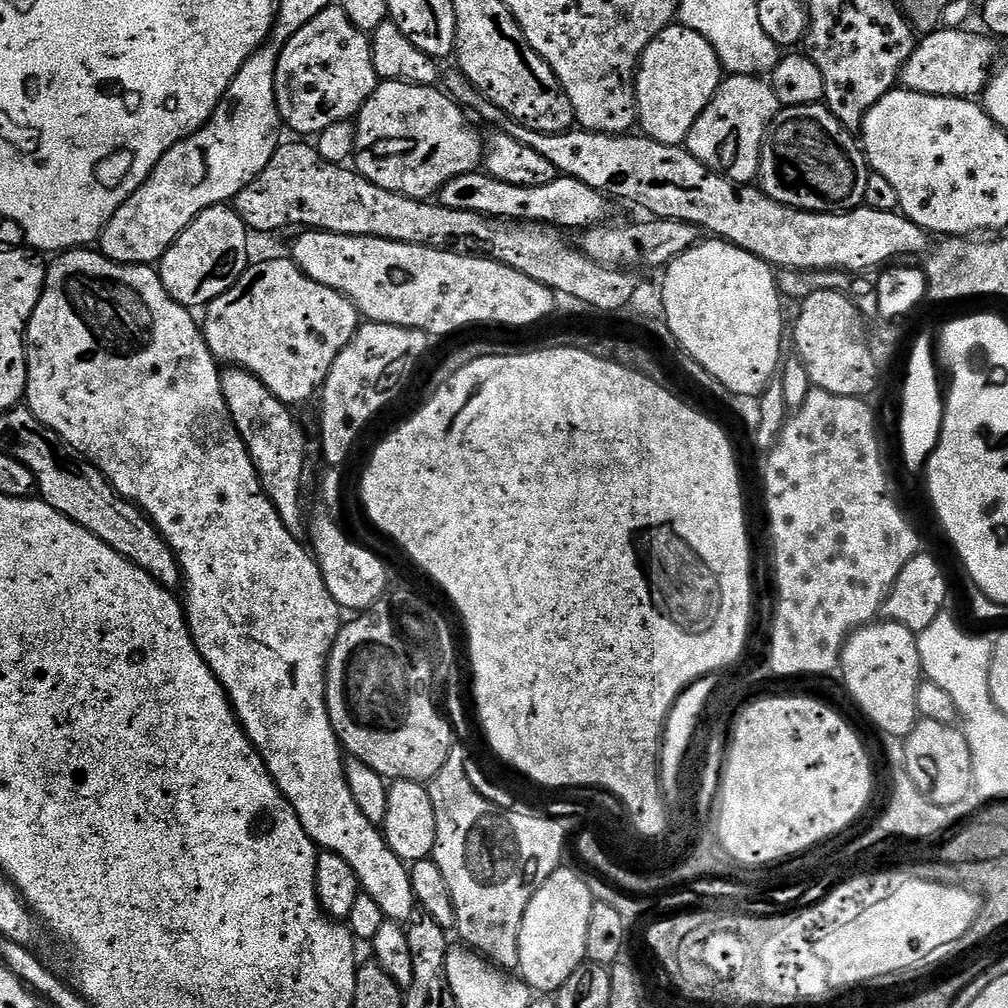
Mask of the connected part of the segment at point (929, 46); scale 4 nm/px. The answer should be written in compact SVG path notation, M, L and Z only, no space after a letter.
M941 27L929 32L917 43L900 71L899 83L907 91L927 96L959 96L976 98L988 86L988 81L997 67L996 44L991 35L979 36L976 32L963 32L960 28Z

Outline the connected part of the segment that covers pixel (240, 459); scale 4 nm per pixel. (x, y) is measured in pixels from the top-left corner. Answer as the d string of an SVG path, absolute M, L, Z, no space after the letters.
M87 247L61 252L53 260L56 261L52 265L49 263L46 268L44 289L38 306L28 320L27 408L34 414L34 418L38 418L38 422L57 432L74 451L95 466L108 479L113 490L125 500L131 500L164 535L164 540L172 547L172 553L176 555L176 560L180 564L184 615L188 617L188 629L194 646L198 646L198 654L202 654L206 666L210 666L210 670L226 690L228 700L232 703L232 709L236 712L244 733L260 753L266 770L274 778L278 790L298 814L306 834L310 834L310 838L323 851L338 854L346 858L346 862L350 862L350 870L354 870L362 891L370 894L374 902L378 902L378 907L387 919L397 922L411 920L418 905L414 898L414 890L410 886L409 865L396 857L394 850L390 850L390 846L385 842L383 831L370 823L362 815L362 810L358 810L358 802L354 802L354 794L350 794L350 786L346 782L342 745L330 722L326 673L328 655L332 652L336 635L342 627L342 610L338 602L330 598L330 590L326 590L326 582L322 578L320 567L316 564L315 556L305 545L304 548L300 545L301 541L294 534L286 530L282 518L278 518L278 510L260 485L260 475L256 473L254 462L234 426L232 415L226 406L226 398L222 398L221 365L208 349L197 317L195 320L192 317L195 315L189 309L183 308L181 304L174 302L174 298L170 298L155 267L146 264L119 264L106 258L103 252L89 250Z

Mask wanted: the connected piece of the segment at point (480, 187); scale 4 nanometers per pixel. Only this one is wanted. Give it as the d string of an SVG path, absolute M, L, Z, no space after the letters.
M477 170L446 182L438 193L438 203L443 208L493 216L495 220L539 224L557 230L587 230L603 221L600 219L607 214L609 201L603 192L569 176L557 175L556 179L546 182L546 186L510 186L510 182L502 182L483 170Z

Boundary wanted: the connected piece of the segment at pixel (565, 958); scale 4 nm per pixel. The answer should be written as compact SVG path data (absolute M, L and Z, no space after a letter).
M567 866L557 868L550 878L530 898L530 906L526 906L526 914L522 918L522 934L518 934L518 969L519 979L523 980L533 993L554 994L578 970L580 964L585 963L588 951L586 950L586 929L590 927L590 910L594 903L593 896L587 888L583 875L571 872Z

